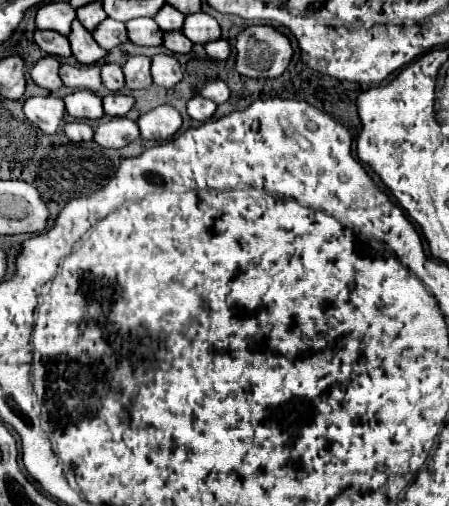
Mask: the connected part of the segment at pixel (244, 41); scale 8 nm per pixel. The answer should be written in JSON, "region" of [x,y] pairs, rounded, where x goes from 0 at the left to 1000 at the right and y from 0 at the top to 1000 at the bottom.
{"region":[[[601,49],[548,53],[526,73],[526,140],[543,152],[624,152],[646,125],[650,89]]]}

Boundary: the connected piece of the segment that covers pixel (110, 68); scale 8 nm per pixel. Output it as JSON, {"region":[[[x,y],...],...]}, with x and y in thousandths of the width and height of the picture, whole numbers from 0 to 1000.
{"region":[[[227,128],[227,164],[241,180],[267,180],[276,172],[276,144],[267,128]]]}

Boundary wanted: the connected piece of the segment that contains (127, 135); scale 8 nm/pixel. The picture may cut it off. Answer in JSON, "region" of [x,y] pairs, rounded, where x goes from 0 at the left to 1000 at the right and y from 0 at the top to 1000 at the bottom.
{"region":[[[258,231],[249,239],[227,239],[209,255],[209,279],[236,294],[272,294],[312,271],[307,247],[281,231]]]}

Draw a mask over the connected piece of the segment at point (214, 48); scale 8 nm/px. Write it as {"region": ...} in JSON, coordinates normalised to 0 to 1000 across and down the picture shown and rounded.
{"region":[[[499,77],[468,81],[454,89],[454,97],[472,117],[508,117],[508,109],[512,109],[512,89]]]}

